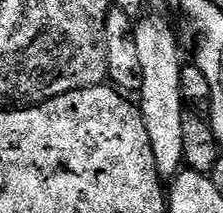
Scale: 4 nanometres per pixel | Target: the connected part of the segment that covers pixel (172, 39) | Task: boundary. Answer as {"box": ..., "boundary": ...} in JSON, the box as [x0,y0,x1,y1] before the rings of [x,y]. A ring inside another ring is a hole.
{"box":[134,16,184,182],"boundary":[[[145,16],[137,21],[134,30],[140,63],[144,70],[140,111],[144,126],[148,126],[148,142],[152,142],[156,170],[163,181],[170,182],[184,168],[184,101],[180,90],[184,59],[182,60],[182,48],[178,45],[178,36],[174,33],[173,26],[162,16]]]}

